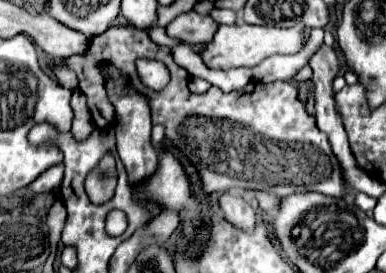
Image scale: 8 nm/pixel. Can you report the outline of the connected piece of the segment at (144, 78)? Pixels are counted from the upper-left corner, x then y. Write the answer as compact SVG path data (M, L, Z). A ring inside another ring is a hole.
M139 58L135 66L137 66L137 74L139 74L141 82L147 88L151 88L151 90L163 90L169 84L169 70L165 68L163 62Z

